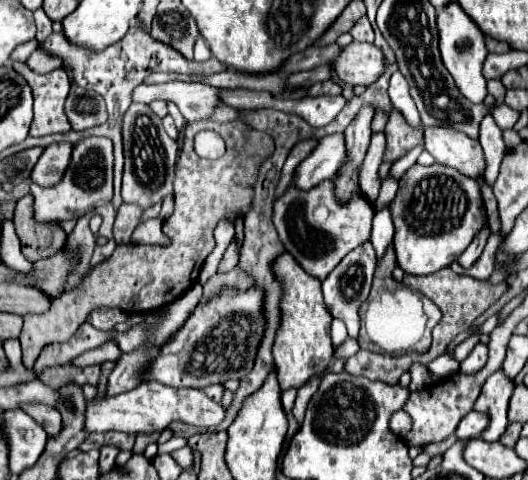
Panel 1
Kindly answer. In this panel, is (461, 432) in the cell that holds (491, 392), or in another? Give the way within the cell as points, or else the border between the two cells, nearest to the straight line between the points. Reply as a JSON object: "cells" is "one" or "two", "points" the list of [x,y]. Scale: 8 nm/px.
{"cells":"two","points":[[473,410],[486,414],[489,417],[487,427],[483,430],[483,433],[480,435],[480,438]]}

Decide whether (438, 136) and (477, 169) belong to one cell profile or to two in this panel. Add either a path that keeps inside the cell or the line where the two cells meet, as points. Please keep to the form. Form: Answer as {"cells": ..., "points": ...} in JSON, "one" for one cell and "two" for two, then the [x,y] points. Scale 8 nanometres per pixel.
{"cells":"one","points":[[477,163]]}

